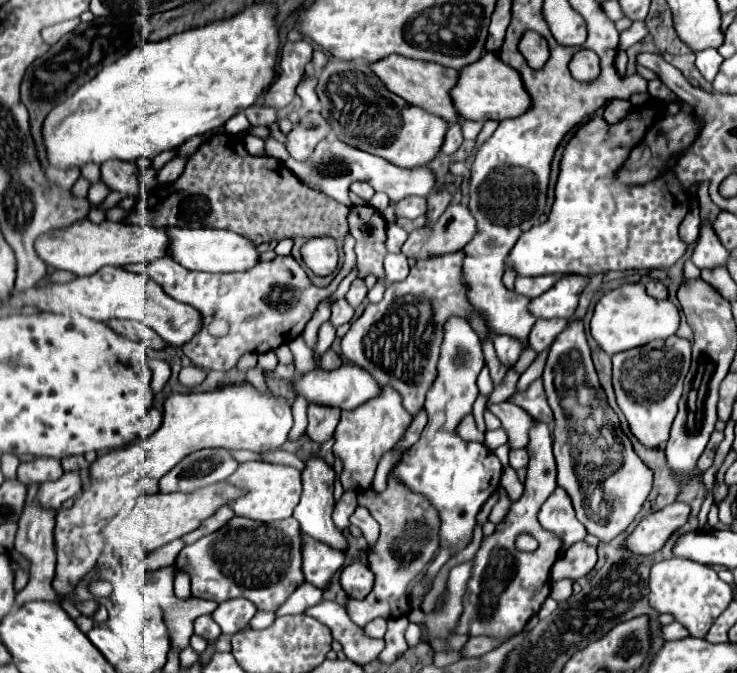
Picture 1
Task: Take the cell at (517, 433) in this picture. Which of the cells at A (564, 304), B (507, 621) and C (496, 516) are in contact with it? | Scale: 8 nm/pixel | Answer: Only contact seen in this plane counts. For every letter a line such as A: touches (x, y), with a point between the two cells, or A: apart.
A: apart
B: touches (528, 435)
C: apart

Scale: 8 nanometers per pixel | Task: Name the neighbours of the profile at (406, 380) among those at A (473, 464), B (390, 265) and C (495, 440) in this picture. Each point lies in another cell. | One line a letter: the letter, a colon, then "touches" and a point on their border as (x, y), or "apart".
A: touches (440, 353)
B: touches (404, 279)
C: apart

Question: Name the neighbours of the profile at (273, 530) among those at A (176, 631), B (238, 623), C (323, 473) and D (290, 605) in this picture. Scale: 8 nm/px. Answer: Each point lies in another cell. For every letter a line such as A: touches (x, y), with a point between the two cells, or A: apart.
A: touches (205, 598)
B: touches (241, 597)
C: touches (298, 523)
D: touches (289, 595)

